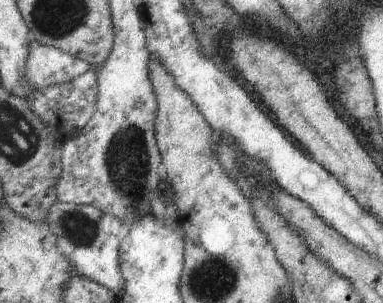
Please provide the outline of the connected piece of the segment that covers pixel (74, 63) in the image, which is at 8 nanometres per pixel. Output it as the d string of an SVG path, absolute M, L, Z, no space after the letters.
M35 39L30 40L28 48L25 82L32 90L71 82L91 69L82 59L73 57L57 47L43 45Z

